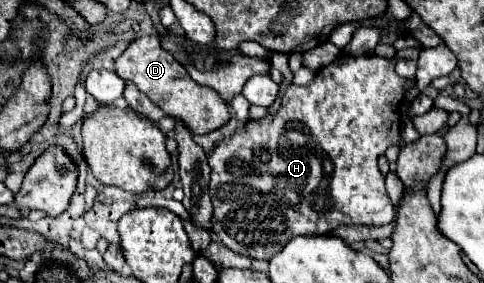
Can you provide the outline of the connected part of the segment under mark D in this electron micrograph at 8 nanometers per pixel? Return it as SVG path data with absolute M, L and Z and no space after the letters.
M141 36L129 44L123 56L115 62L115 72L123 80L131 80L137 88L147 94L165 114L177 116L193 134L209 134L221 126L225 126L231 118L227 102L215 94L211 88L195 84L187 70L171 56L165 48L161 48L161 40L157 36Z

